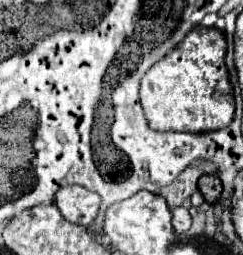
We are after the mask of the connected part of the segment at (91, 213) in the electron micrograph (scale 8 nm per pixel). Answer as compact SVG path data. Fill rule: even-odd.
M67 185L57 191L55 205L59 207L61 215L67 221L79 225L91 225L99 213L101 197L79 185Z

